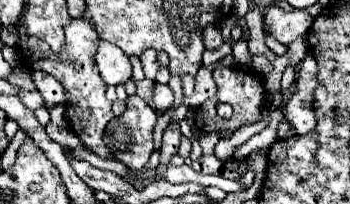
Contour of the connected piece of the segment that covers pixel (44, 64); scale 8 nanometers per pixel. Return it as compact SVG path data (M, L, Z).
M71 19L65 25L65 43L63 43L63 51L61 53L53 53L47 43L43 43L41 39L31 39L27 37L25 43L19 47L21 53L21 67L27 67L29 71L45 71L49 75L53 75L67 93L67 101L65 101L65 109L67 109L67 119L71 123L69 129L81 139L81 143L97 153L103 159L111 159L111 151L109 147L103 143L103 131L107 127L107 123L113 119L113 111L111 111L111 101L107 101L105 91L107 85L103 83L99 69L95 67L95 51L97 51L97 43L99 43L99 35L95 31L95 25L85 19Z

